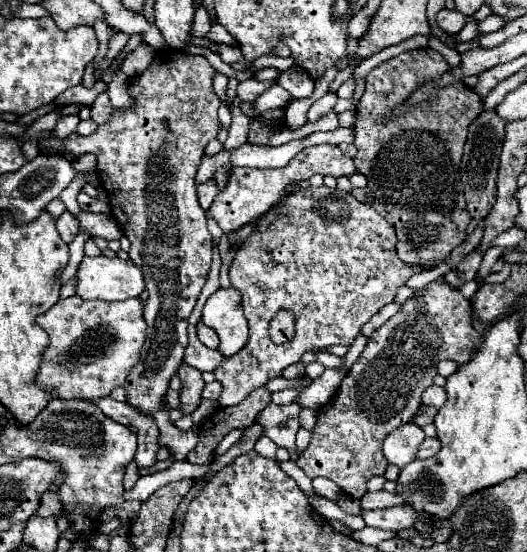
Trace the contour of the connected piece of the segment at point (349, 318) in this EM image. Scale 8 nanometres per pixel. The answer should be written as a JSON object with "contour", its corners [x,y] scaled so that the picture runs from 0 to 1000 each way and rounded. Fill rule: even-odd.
{"contour":[[[571,337],[560,344],[560,351],[548,351],[541,366],[514,377],[488,402],[484,420],[461,438],[435,486],[438,514],[446,525],[454,525],[465,576],[472,580],[472,620],[457,641],[427,649],[404,670],[408,688],[423,699],[416,732],[446,736],[491,699],[503,699],[510,688],[533,681],[545,663],[567,656],[571,645],[594,630],[624,630],[632,623],[666,627],[674,609],[685,601],[685,591],[696,587],[700,576],[731,551],[746,547],[753,522],[765,518],[776,500],[799,489],[799,482],[761,475],[750,442],[750,413],[723,388],[639,341],[628,344],[620,337]],[[533,558],[560,565],[564,601],[552,620],[526,627],[514,620],[507,591]]]}

